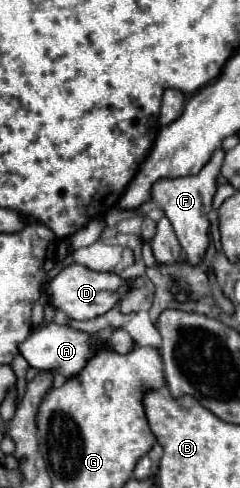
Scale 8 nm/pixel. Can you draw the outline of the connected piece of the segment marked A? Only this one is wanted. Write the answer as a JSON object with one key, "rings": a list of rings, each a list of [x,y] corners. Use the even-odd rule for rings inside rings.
{"rings":[[[49,323],[47,327],[43,327],[39,331],[33,329],[31,335],[27,337],[27,341],[19,345],[19,351],[29,361],[29,365],[35,369],[51,369],[55,375],[61,373],[63,377],[73,377],[83,369],[87,359],[95,353],[95,345],[93,347],[87,345],[89,339],[91,339],[91,335],[87,335],[87,333],[75,331],[75,329],[59,325],[59,323]]]}

